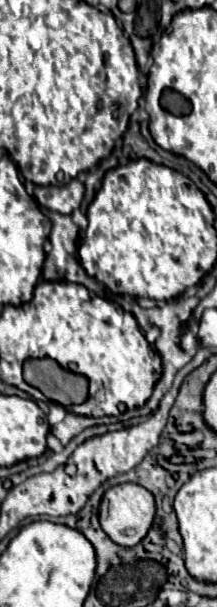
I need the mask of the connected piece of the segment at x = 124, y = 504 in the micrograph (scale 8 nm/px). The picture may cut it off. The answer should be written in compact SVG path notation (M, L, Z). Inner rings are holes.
M121 483L121 485L115 485L113 489L109 489L105 493L105 499L107 499L107 517L101 517L101 527L103 531L121 547L135 547L149 531L151 523L153 523L153 517L155 517L155 499L153 495L141 487L141 485L135 485L135 483Z

